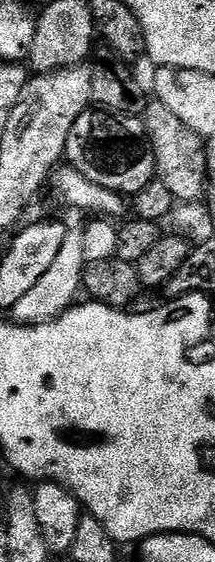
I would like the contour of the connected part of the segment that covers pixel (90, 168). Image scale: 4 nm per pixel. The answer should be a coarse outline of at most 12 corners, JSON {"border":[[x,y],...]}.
{"border":[[79,112],[69,168],[108,191],[156,177],[145,120]]}

